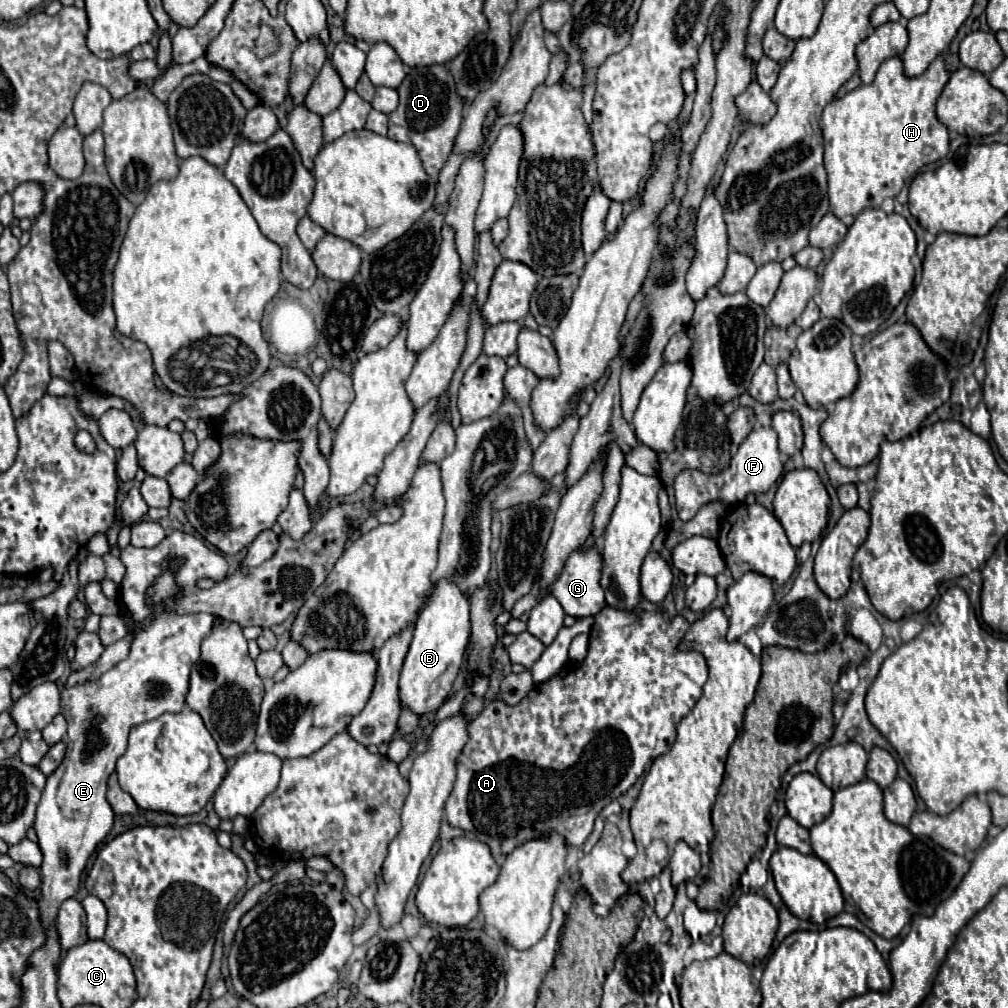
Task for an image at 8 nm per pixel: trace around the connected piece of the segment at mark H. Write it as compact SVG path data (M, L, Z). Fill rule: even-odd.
M899 55L881 63L875 81L871 85L859 85L841 99L833 99L823 109L821 129L825 139L825 169L829 175L829 201L833 213L843 219L845 215L857 215L863 209L879 207L887 197L895 197L903 183L913 179L915 173L929 163L943 159L949 151L949 133L935 117L935 103L949 81L943 55L935 57L927 71L919 77L907 77L903 73L903 61Z

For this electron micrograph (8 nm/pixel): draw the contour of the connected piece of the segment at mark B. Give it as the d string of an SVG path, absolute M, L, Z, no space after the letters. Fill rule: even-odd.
M443 577L433 585L429 603L415 621L413 641L409 645L399 679L401 705L411 707L417 715L437 711L445 701L447 693L451 691L451 685L461 669L467 643L469 643L469 597L459 589L457 583Z

